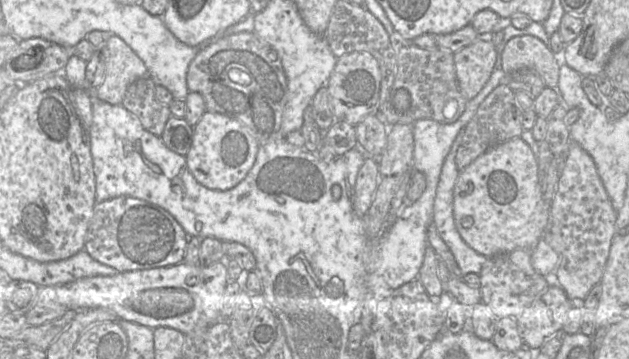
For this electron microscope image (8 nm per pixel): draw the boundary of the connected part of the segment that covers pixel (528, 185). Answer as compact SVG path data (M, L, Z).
M515 137L498 144L459 172L453 191L453 217L462 239L487 258L516 249L533 249L549 224L550 203L543 197L538 158L526 141Z

